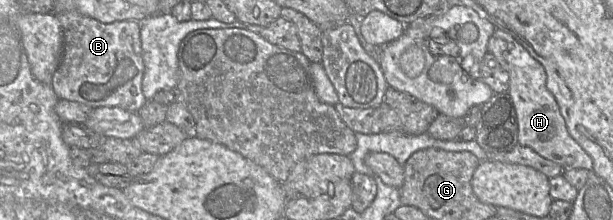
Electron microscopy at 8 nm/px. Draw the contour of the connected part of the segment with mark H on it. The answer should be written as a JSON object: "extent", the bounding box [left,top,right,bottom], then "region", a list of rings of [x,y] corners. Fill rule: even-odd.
{"extent":[488,28,592,171],"region":[[[496,28],[488,40],[488,52],[493,54],[499,64],[509,74],[508,92],[513,100],[519,126],[518,143],[532,148],[540,156],[559,164],[563,171],[573,168],[592,170],[591,156],[569,134],[565,120],[560,112],[558,103],[546,86],[546,72],[541,63],[534,59],[515,38],[502,29]]]}

